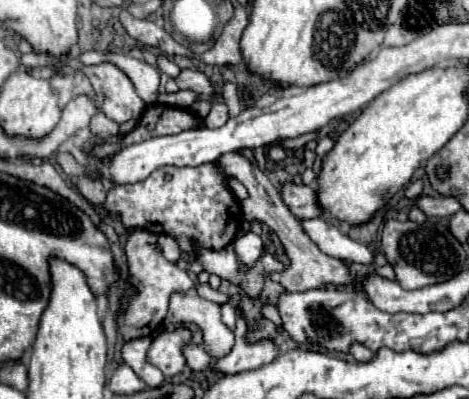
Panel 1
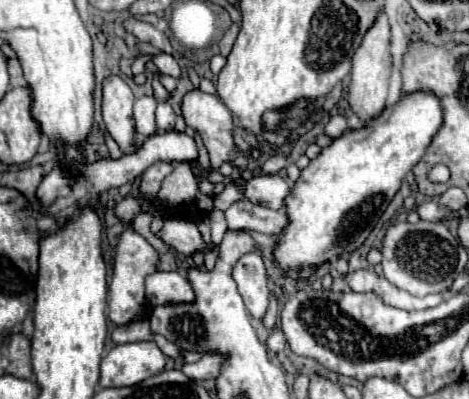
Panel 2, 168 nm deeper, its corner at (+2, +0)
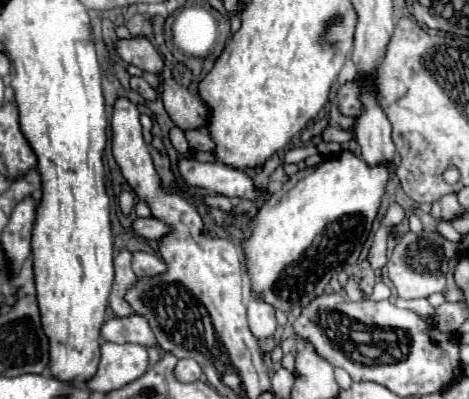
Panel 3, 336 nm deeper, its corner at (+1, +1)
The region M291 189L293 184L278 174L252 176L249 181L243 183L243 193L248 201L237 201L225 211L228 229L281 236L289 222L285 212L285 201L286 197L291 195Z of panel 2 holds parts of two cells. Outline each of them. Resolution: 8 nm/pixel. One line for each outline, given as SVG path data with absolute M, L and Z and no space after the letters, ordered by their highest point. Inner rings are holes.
M278 174L252 176L243 183L243 193L251 203L269 209L285 209L286 197L291 195L293 184Z
M237 201L225 211L228 229L249 230L264 235L281 236L288 226L285 209L269 209L251 201Z

